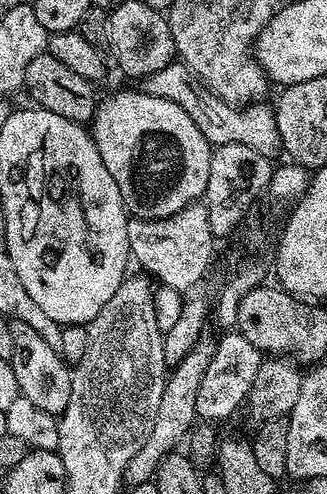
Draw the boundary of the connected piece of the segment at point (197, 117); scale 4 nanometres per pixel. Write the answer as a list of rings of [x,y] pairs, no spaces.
[[[182,61],[171,63],[165,69],[161,69],[161,73],[147,76],[142,80],[141,87],[153,97],[165,97],[169,101],[181,105],[181,109],[185,109],[185,113],[189,113],[189,117],[193,117],[193,125],[197,125],[197,129],[201,129],[203,136],[212,145],[240,143],[249,145],[249,149],[257,149],[257,153],[268,157],[280,154],[281,144],[277,117],[270,106],[247,105],[240,109],[238,106],[228,105],[226,102],[216,99],[199,79],[193,77]]]

